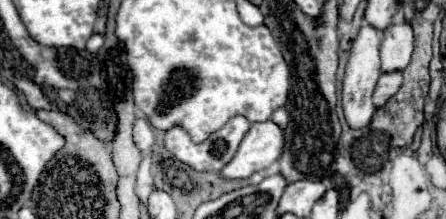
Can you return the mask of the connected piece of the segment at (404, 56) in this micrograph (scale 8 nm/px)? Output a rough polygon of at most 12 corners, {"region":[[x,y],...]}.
{"region":[[408,21],[382,31],[382,71],[404,69],[414,51]]}

